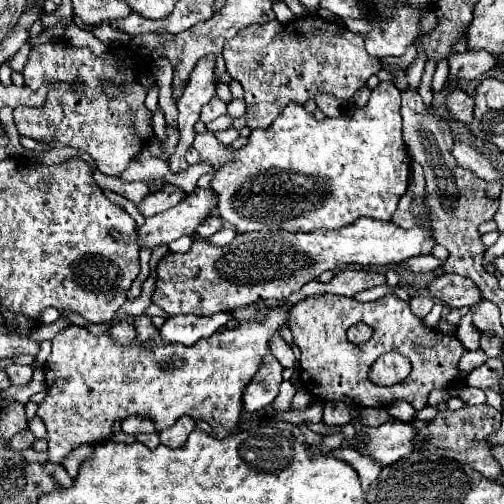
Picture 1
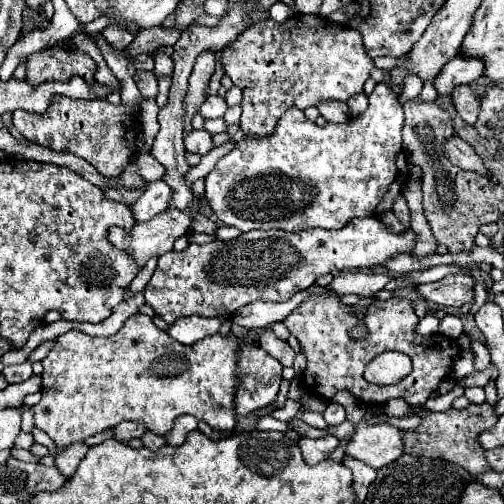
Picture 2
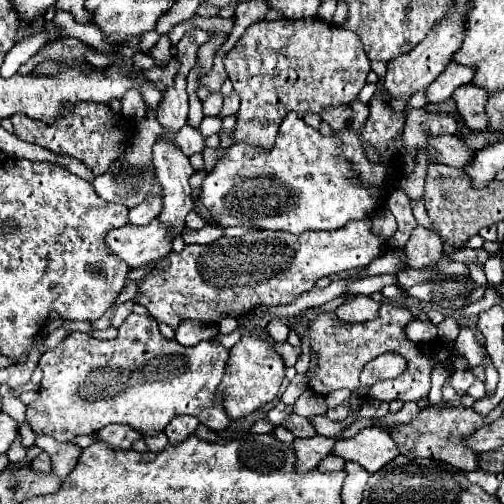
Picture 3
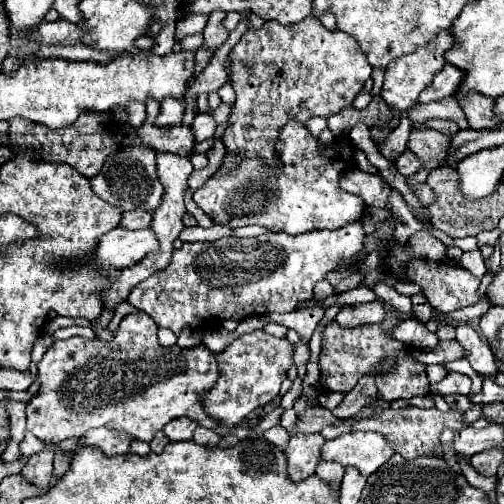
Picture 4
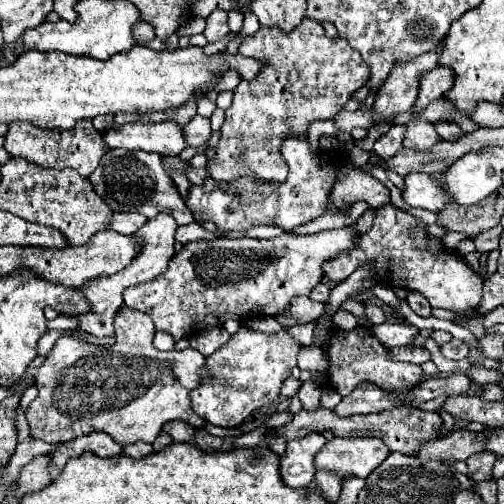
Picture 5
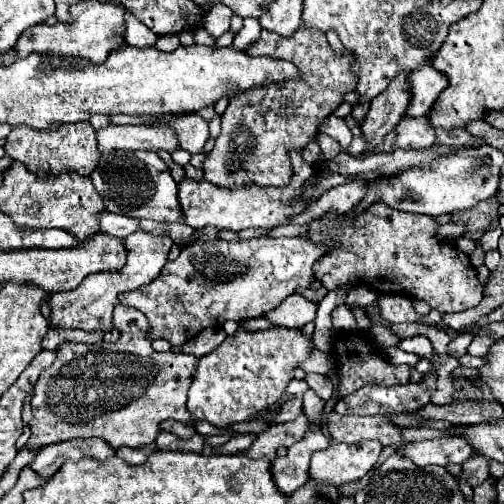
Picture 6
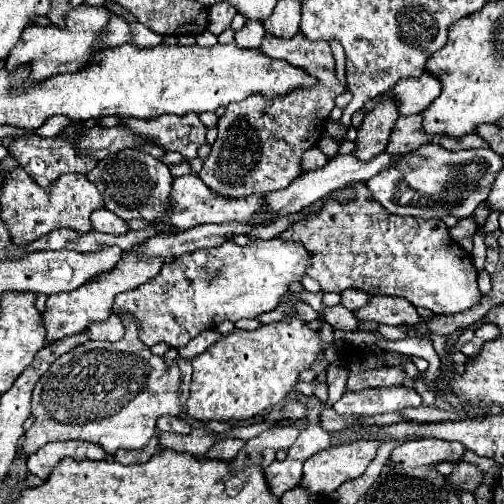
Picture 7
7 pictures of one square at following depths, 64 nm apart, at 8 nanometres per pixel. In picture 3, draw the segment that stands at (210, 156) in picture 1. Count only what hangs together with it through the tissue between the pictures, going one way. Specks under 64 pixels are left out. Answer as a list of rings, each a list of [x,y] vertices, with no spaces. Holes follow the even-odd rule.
[[[184,126],[178,134],[170,136],[168,138],[176,148],[180,148],[186,156],[192,156],[196,152],[202,152],[204,150],[204,138],[200,136],[200,132],[196,132],[196,128],[192,126]]]

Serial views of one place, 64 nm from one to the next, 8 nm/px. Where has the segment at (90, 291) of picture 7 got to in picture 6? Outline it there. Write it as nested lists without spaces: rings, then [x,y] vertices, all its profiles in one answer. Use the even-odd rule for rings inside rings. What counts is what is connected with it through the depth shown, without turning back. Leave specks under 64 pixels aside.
[[[136,230],[126,240],[126,264],[122,270],[114,272],[98,272],[88,276],[76,290],[52,294],[48,300],[50,306],[50,328],[52,330],[86,330],[86,332],[108,332],[112,330],[112,310],[118,304],[118,294],[136,290],[148,282],[152,282],[168,260],[168,252],[172,240],[168,236],[156,236],[142,230]]]

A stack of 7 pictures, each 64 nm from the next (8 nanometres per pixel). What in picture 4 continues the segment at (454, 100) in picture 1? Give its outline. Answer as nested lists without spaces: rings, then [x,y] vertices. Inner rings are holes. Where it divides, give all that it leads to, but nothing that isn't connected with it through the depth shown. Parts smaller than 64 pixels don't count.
[[[468,94],[466,98],[458,98],[460,108],[464,110],[470,128],[480,130],[480,128],[496,128],[498,118],[494,116],[494,100],[488,100],[486,96],[480,94]]]

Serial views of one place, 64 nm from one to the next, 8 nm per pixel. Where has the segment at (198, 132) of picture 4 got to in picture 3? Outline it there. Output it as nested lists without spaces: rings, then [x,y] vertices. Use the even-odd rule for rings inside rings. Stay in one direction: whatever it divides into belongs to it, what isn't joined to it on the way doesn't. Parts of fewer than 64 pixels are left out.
[[[204,116],[204,118],[202,118],[202,122],[200,122],[200,126],[198,126],[198,132],[200,132],[204,138],[208,138],[208,136],[212,136],[212,134],[218,134],[218,132],[220,132],[220,124],[222,124],[222,120],[220,120],[220,118]]]

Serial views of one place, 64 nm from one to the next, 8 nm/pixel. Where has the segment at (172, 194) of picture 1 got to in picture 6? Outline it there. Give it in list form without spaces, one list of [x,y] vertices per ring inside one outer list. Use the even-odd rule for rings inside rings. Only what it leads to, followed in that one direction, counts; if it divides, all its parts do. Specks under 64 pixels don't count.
[[[102,212],[100,214],[100,232],[124,238],[130,236],[132,232],[138,230],[138,220],[132,220],[128,216],[116,216],[112,212]]]

